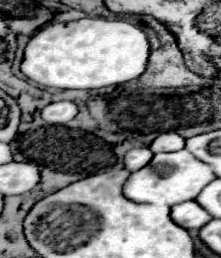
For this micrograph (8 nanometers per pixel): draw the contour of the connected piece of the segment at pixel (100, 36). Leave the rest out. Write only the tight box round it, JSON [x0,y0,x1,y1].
[21,18,149,88]

